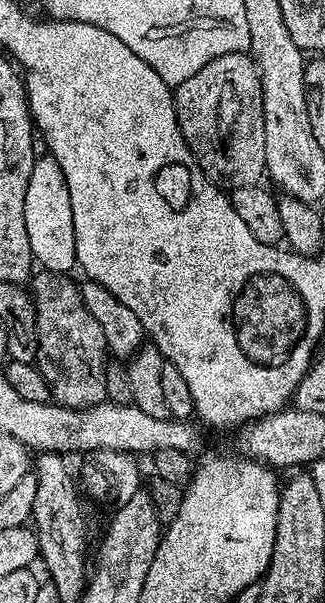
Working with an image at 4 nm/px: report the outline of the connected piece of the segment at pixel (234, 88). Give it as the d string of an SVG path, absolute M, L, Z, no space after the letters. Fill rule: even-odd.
M247 52L221 54L193 78L174 85L177 122L201 170L224 190L254 188L264 179L265 118L259 68Z

